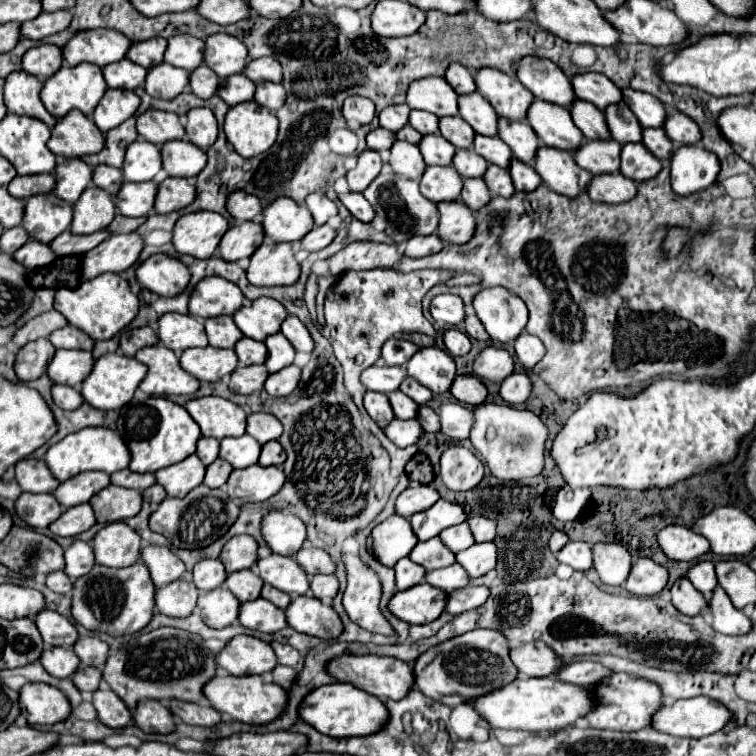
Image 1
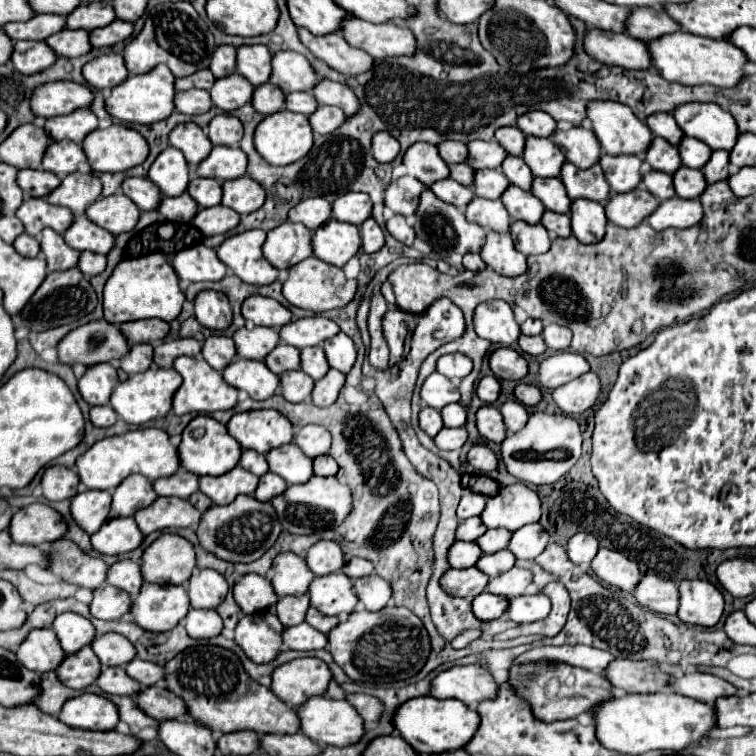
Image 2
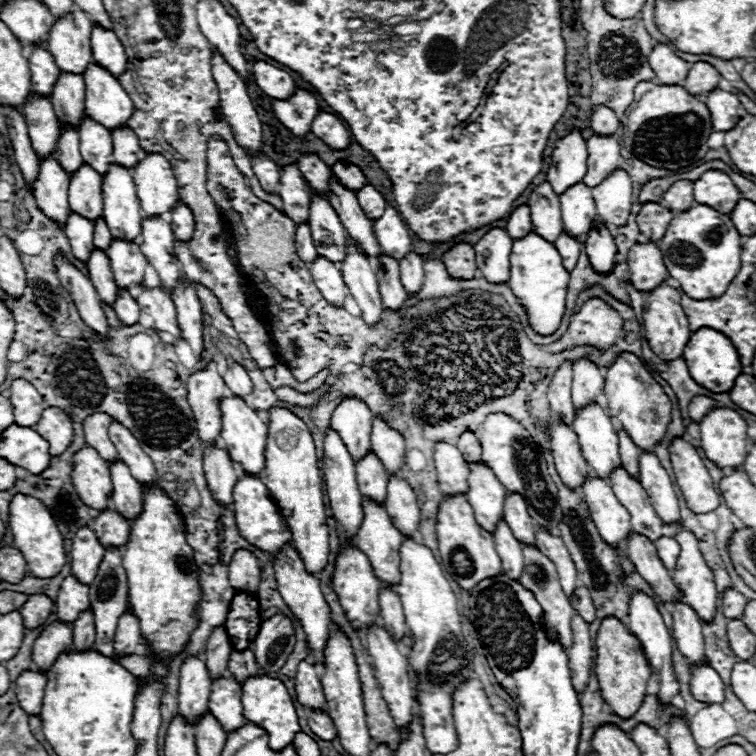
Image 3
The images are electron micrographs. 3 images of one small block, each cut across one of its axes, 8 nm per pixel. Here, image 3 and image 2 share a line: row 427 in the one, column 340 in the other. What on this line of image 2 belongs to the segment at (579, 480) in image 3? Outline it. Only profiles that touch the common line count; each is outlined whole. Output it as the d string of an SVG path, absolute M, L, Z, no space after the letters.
M320 540L316 542L308 554L306 554L306 564L316 576L332 574L338 572L344 564L344 554L336 542L330 540Z

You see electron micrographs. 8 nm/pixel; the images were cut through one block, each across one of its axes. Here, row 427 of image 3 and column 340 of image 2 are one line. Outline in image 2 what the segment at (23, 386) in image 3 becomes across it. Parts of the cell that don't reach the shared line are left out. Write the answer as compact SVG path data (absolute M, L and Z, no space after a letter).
M344 18L340 32L344 40L368 52L374 58L386 58L386 56L402 56L414 52L414 36L410 28L402 28L396 22L366 22L360 18Z

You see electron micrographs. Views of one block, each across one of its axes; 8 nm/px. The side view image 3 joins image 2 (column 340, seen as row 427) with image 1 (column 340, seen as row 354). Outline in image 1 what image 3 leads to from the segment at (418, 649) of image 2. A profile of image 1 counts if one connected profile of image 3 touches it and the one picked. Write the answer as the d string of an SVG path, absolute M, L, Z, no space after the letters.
M298 596L292 600L286 608L286 620L294 630L322 640L336 640L344 632L336 610L314 596Z

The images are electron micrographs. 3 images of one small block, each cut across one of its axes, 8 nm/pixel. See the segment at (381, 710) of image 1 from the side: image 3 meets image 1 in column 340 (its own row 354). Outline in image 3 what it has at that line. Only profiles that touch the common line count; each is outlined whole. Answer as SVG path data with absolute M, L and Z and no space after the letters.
M700 328L698 332L694 332L684 348L684 360L688 364L688 370L692 372L692 378L704 386L710 392L730 392L736 378L742 374L742 364L738 360L738 352L734 348L734 344L728 340L728 336L724 336L722 332L716 332L712 328Z

